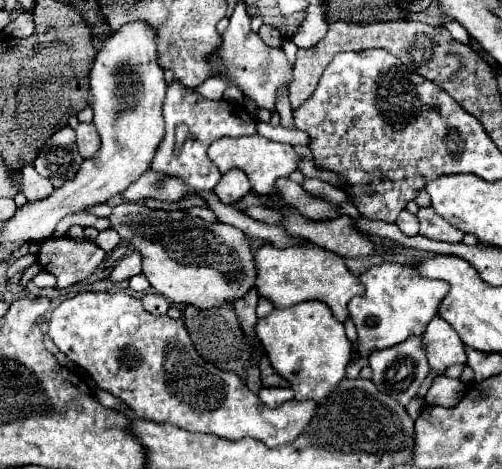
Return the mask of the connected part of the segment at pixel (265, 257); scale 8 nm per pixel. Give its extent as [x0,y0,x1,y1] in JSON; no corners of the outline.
[254,245,364,321]

